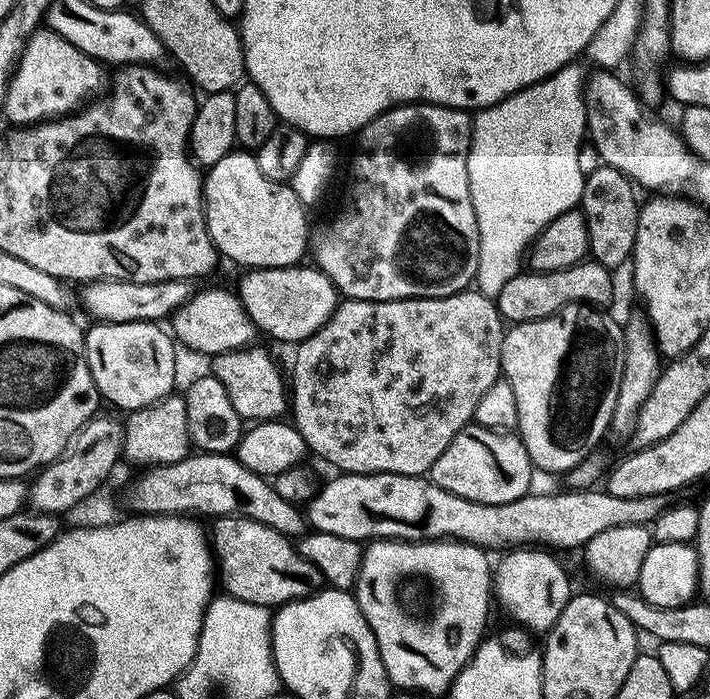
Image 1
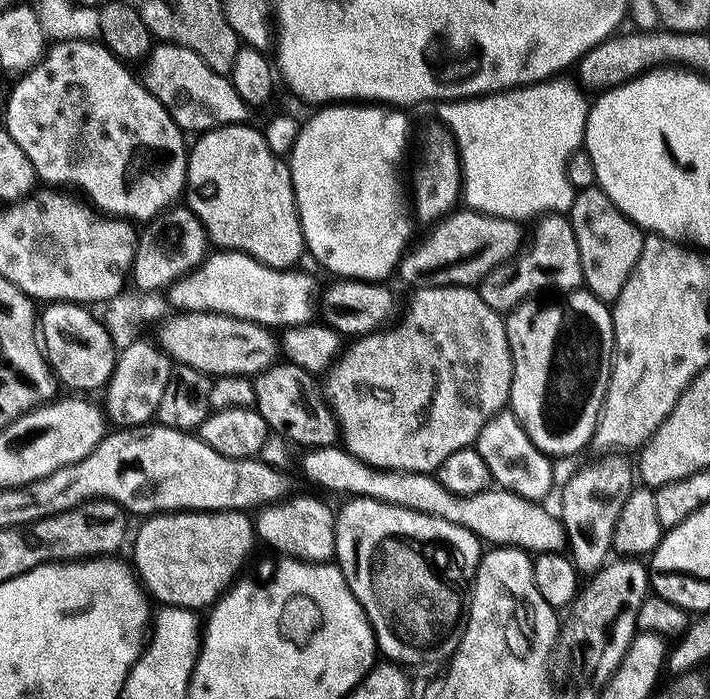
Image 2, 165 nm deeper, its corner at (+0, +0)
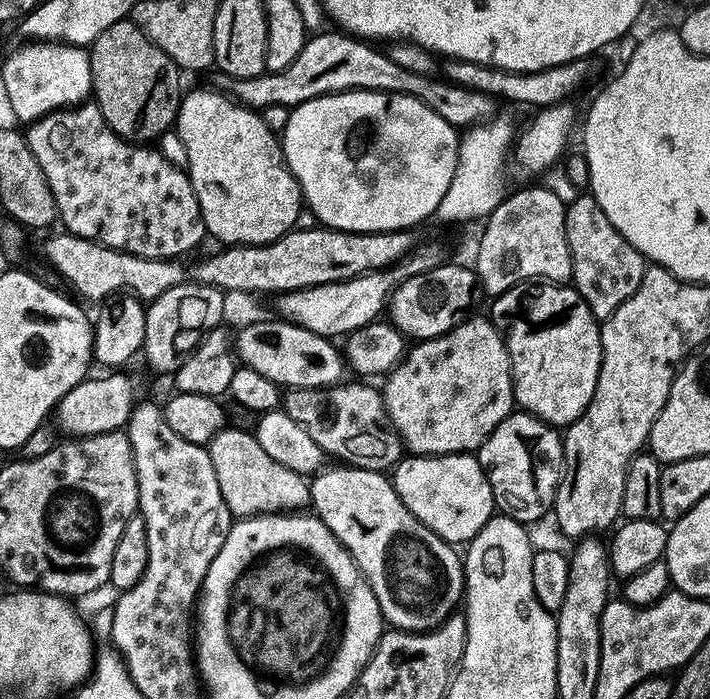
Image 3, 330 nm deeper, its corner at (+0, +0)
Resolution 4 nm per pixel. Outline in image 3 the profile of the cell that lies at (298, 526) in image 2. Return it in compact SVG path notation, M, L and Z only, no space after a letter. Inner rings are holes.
M225 427L210 445L214 470L218 474L218 486L222 486L222 498L236 518L255 518L273 514L296 514L312 503L312 486L305 477L294 470L274 462L266 450L256 441L251 431Z

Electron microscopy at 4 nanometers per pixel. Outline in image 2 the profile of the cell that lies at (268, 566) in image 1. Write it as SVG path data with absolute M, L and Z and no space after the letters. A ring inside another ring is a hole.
M240 510L157 514L141 524L136 536L135 571L151 599L170 608L199 610L215 605L258 545L253 517Z

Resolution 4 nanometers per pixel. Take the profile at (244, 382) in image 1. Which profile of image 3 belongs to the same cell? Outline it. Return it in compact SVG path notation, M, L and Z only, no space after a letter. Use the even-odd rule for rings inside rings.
M351 382L345 383L343 386L337 386L335 388L297 388L295 390L289 391L287 395L283 397L282 408L283 411L287 412L290 418L294 418L294 422L298 422L298 426L302 426L302 430L306 430L306 434L310 434L310 438L314 438L316 445L324 451L325 457L332 458L332 456L337 456L339 463L341 465L347 466L349 468L361 468L367 472L382 472L387 473L389 470L395 469L396 465L400 463L401 460L405 459L406 449L403 440L401 440L399 434L396 433L396 428L392 425L392 420L388 416L388 408L384 404L383 395L379 391L376 392L372 388L367 388L367 383L356 382L360 384L351 384Z

